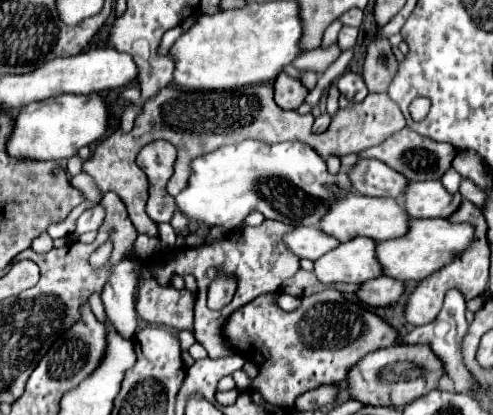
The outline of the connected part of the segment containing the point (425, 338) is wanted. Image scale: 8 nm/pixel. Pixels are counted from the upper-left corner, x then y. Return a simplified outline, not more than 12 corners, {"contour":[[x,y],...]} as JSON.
{"contour":[[448,291],[432,323],[398,337],[426,343],[442,359],[458,393],[474,385],[462,363],[468,331],[464,295]]}

